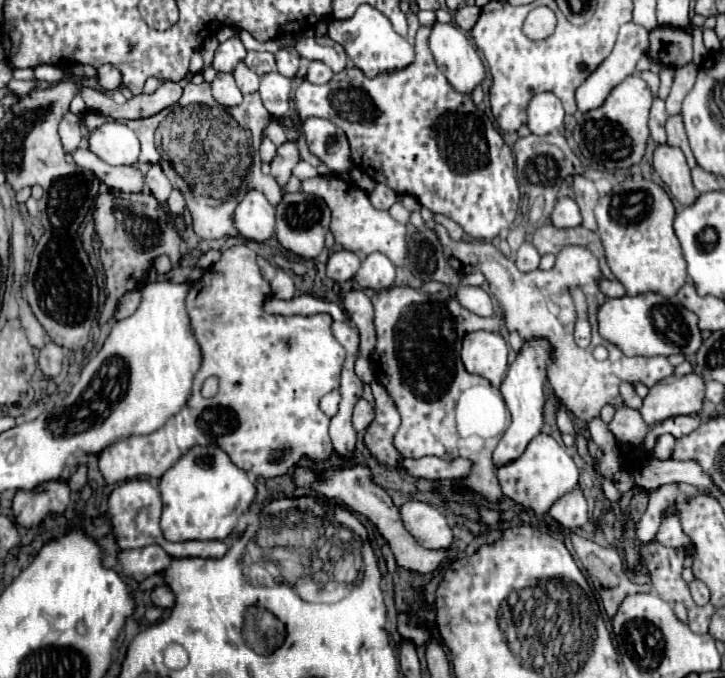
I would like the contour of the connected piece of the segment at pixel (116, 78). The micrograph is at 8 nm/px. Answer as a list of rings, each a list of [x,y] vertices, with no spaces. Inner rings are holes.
[[[101,65],[97,69],[97,83],[105,91],[115,91],[121,85],[121,73],[113,65]]]

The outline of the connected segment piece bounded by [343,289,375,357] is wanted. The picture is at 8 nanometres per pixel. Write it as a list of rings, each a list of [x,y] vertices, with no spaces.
[[[349,291],[343,299],[343,307],[349,315],[349,319],[355,323],[355,327],[359,329],[359,337],[361,337],[361,353],[365,353],[365,357],[371,355],[373,347],[375,347],[375,329],[373,329],[373,305],[371,299],[365,295],[365,291]]]

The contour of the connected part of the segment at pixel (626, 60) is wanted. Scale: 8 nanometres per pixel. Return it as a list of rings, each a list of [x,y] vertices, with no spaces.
[[[633,21],[625,23],[619,29],[617,43],[615,43],[611,55],[591,73],[591,77],[585,81],[585,85],[581,85],[581,89],[577,89],[577,107],[579,107],[579,111],[589,111],[589,109],[595,109],[597,105],[601,105],[615,85],[619,85],[625,77],[635,73],[637,61],[643,55],[647,55],[647,51],[649,51],[649,31],[643,25],[637,25]]]

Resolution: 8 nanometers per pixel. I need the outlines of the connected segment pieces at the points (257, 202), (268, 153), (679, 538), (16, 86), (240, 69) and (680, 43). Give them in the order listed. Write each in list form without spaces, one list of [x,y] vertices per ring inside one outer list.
[[[249,189],[233,213],[233,223],[245,239],[267,241],[275,229],[275,209],[263,193]]]
[[[263,137],[263,141],[261,141],[259,155],[261,155],[261,161],[265,161],[265,163],[271,163],[271,159],[275,155],[275,145],[267,137]]]
[[[669,515],[669,519],[663,517],[659,533],[657,533],[655,539],[659,543],[663,543],[663,545],[669,545],[669,547],[679,547],[679,545],[687,545],[689,543],[689,539],[685,537],[685,533],[681,531],[677,515]]]
[[[11,79],[9,81],[9,89],[13,89],[13,93],[17,93],[17,95],[27,95],[35,87],[37,87],[37,81],[35,79],[33,81],[17,81],[17,79]]]
[[[245,63],[237,65],[237,69],[233,71],[233,77],[235,77],[235,83],[237,83],[237,87],[241,89],[243,95],[255,93],[259,89],[259,79],[261,77],[257,73],[253,73]]]
[[[659,27],[659,33],[651,33],[651,57],[665,65],[685,65],[693,57],[691,35],[679,31],[679,27]]]

